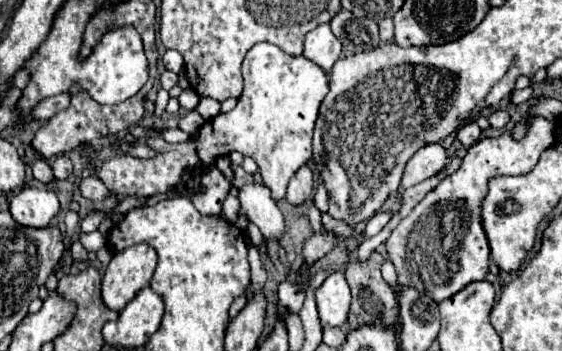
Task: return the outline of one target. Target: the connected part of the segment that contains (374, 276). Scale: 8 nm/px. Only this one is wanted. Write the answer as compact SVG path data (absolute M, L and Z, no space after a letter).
M372 252L368 260L362 262L358 258L352 258L344 266L344 276L352 290L352 306L350 306L350 316L348 316L350 328L358 328L372 320L382 320L384 324L392 324L398 316L396 296L394 296L392 288L388 286L388 282L380 276L380 264L382 264L382 256L378 252Z

